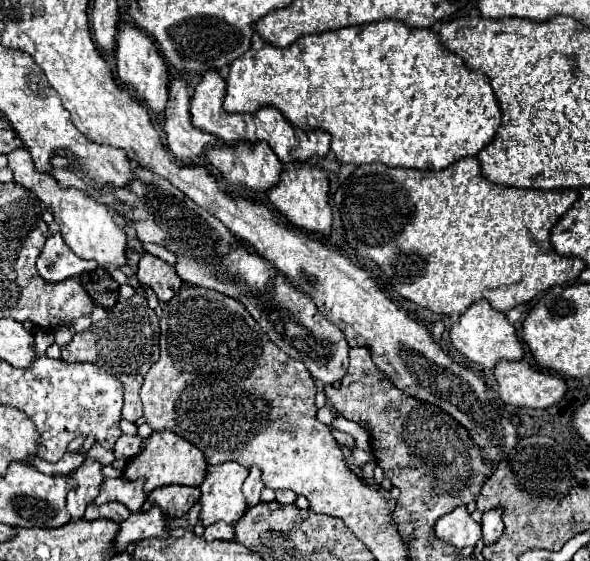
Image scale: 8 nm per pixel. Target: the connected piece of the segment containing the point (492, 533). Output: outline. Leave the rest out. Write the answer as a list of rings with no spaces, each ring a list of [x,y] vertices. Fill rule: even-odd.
[[[501,507],[483,513],[481,527],[483,527],[483,541],[485,541],[485,545],[497,541],[497,537],[503,533],[503,519],[501,519],[501,515],[503,515]]]

